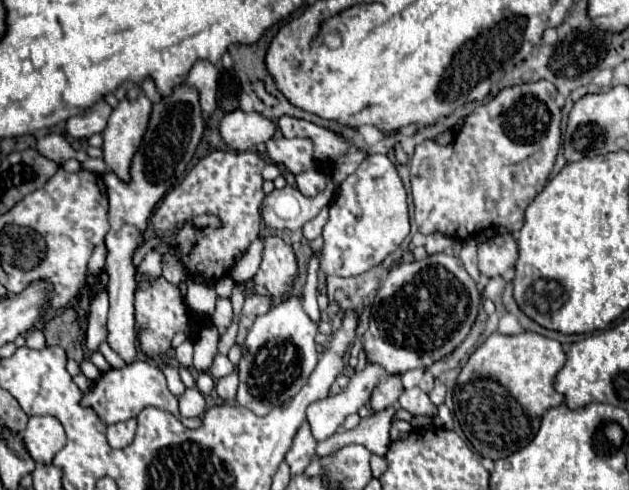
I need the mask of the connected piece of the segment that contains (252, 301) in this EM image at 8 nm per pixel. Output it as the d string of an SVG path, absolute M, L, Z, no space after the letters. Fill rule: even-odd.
M257 292L245 296L245 306L239 314L239 332L237 332L237 340L235 340L239 346L243 346L247 330L253 326L255 318L259 314L265 314L269 308L271 308L271 296L261 296Z

